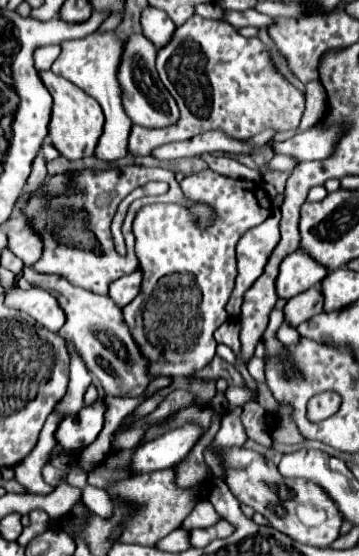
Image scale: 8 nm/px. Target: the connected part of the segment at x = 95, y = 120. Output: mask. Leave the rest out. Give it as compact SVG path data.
M40 72L40 80L48 88L48 92L54 98L52 106L52 118L48 124L48 138L52 146L68 160L80 160L86 156L94 154L94 148L98 144L98 138L102 136L102 126L104 126L104 114L100 104L88 96L84 90L78 86L70 84L68 80L56 76L54 72Z

